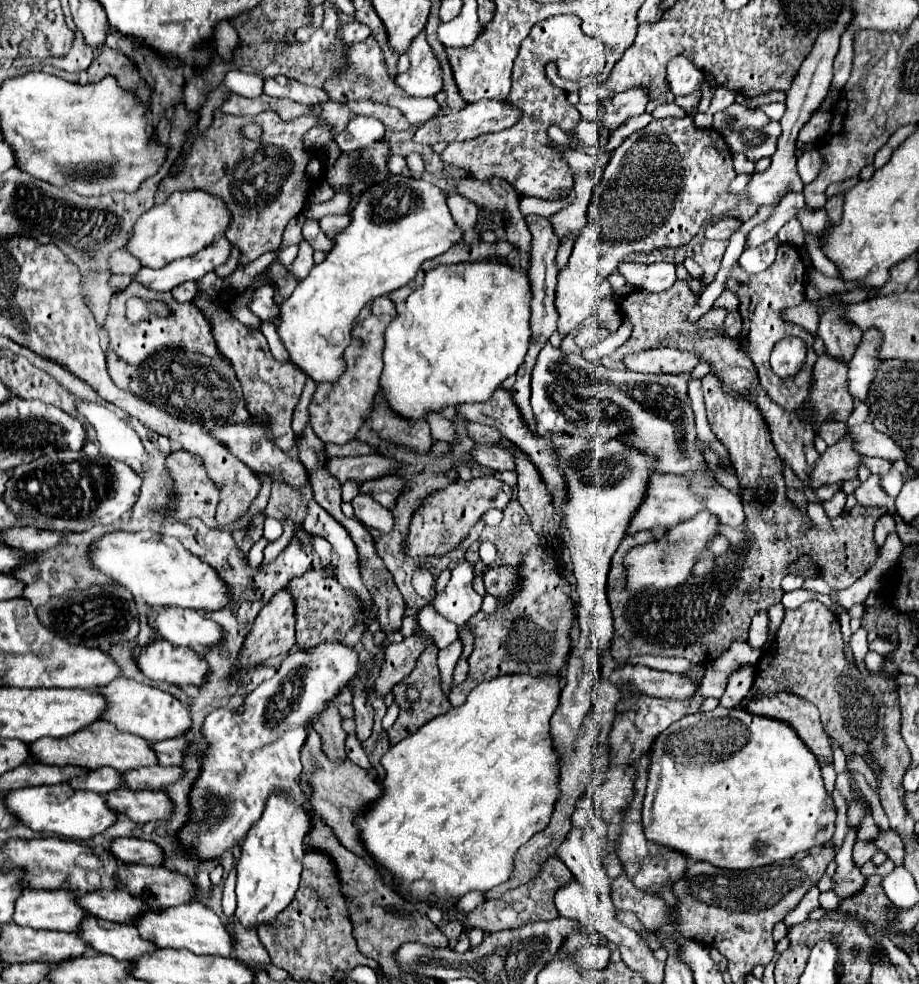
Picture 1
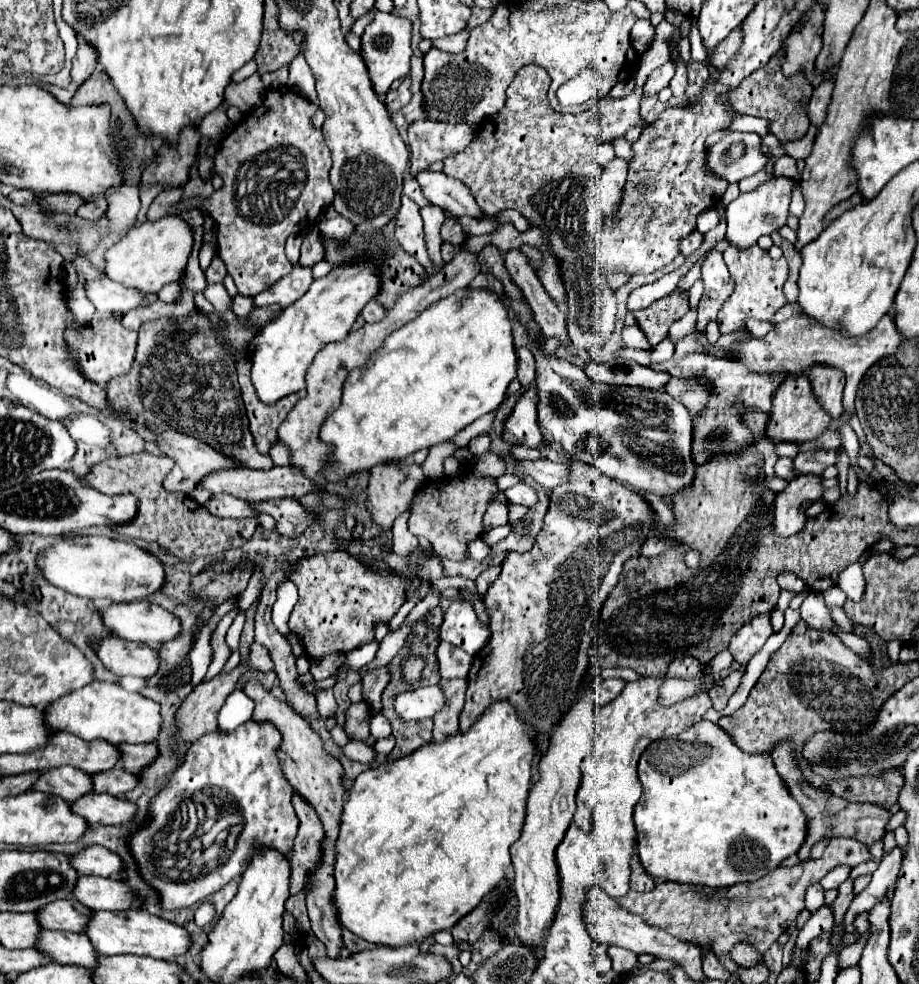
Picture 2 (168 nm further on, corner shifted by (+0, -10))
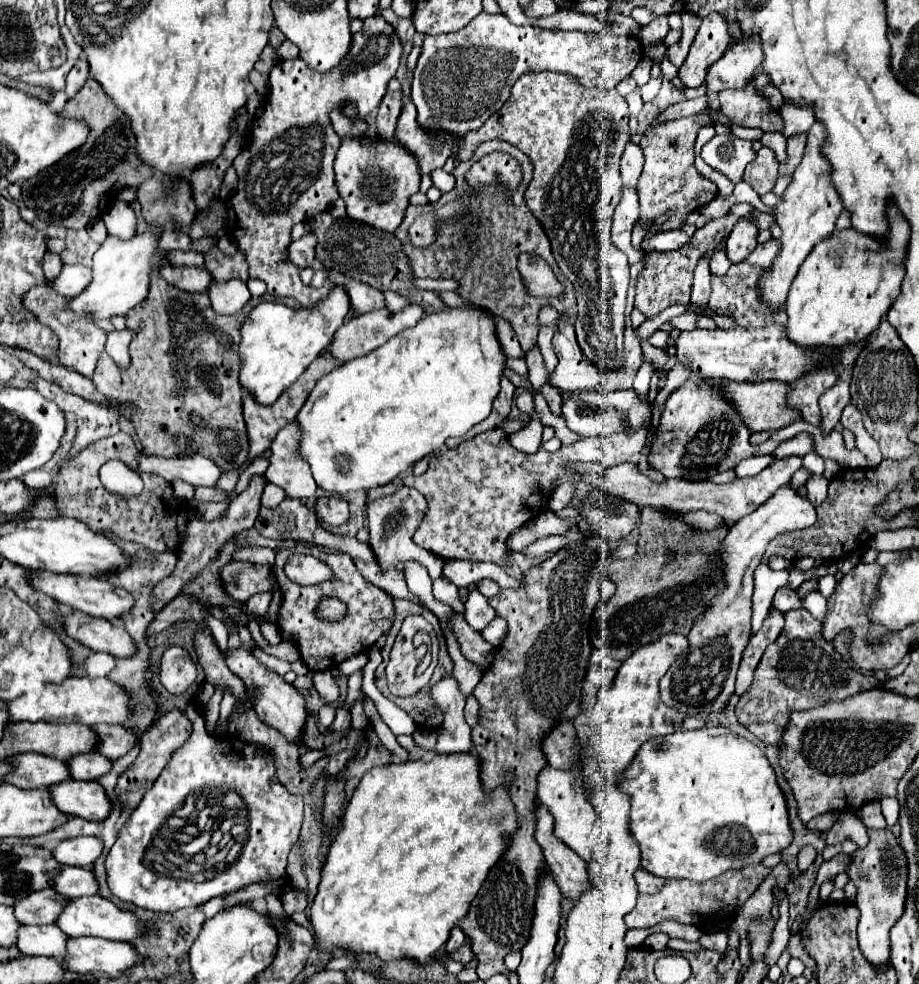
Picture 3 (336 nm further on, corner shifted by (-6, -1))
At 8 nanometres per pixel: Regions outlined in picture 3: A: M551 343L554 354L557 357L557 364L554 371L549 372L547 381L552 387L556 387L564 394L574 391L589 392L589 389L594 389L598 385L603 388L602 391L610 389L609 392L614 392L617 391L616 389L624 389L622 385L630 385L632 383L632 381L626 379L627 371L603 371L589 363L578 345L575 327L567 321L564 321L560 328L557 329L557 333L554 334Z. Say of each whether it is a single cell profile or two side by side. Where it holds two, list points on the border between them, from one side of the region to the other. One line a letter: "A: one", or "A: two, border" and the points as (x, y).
A: one

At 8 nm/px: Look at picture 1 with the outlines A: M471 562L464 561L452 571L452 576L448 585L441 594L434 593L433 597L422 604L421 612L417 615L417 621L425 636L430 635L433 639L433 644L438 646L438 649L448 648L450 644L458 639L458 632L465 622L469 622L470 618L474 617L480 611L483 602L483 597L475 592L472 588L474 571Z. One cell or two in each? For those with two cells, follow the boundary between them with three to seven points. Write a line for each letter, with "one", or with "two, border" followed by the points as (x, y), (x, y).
A: two, border (426, 603), (449, 623), (455, 624), (459, 628)

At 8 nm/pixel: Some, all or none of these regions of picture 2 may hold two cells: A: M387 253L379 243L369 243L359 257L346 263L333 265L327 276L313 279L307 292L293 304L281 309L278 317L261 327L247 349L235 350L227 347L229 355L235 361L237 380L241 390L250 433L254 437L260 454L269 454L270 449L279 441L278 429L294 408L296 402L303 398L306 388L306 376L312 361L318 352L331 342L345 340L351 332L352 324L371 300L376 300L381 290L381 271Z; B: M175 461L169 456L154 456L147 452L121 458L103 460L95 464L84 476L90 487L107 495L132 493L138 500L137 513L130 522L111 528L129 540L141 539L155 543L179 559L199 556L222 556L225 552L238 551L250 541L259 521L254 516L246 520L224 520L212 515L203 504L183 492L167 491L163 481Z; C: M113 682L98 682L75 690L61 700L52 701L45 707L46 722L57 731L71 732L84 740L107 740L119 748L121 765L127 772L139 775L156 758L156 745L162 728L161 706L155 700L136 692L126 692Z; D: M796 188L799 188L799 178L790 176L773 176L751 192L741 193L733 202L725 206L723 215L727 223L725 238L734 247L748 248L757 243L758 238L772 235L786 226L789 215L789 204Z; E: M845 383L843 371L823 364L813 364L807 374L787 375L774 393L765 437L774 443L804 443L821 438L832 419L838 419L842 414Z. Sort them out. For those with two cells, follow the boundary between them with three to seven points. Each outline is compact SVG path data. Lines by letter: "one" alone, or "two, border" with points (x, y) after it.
A: two, border (248, 348), (251, 383), (263, 402), (272, 403), (289, 393), (299, 390), (303, 392)
B: one
C: two, border (155, 743), (120, 743), (116, 746)
D: one
E: two, border (807, 374), (810, 388), (817, 400), (833, 417)

